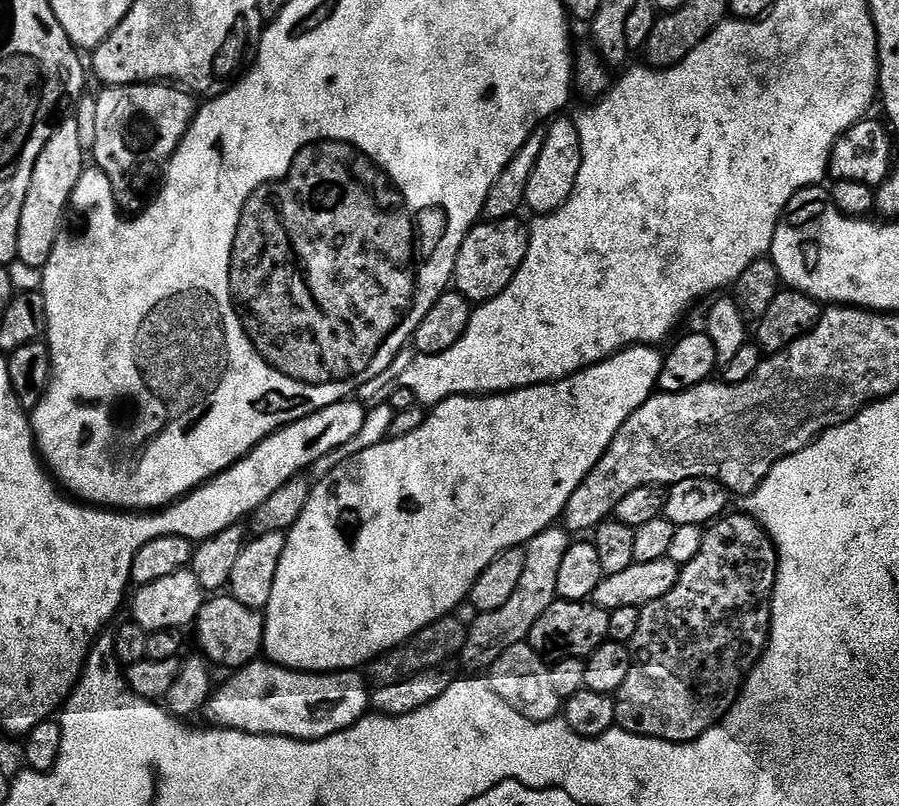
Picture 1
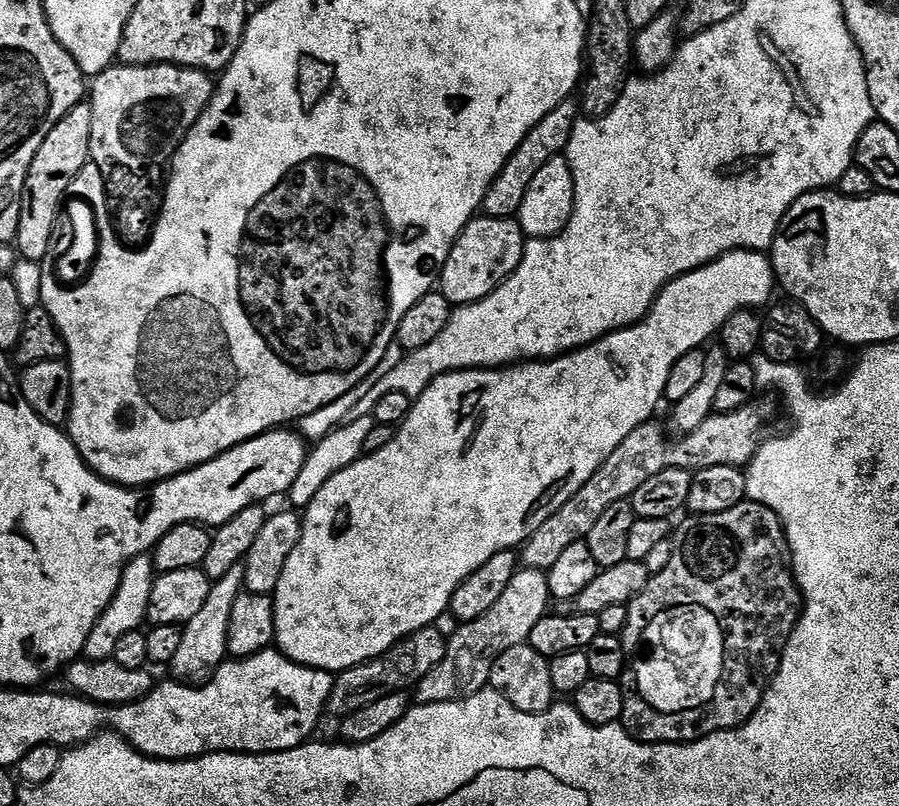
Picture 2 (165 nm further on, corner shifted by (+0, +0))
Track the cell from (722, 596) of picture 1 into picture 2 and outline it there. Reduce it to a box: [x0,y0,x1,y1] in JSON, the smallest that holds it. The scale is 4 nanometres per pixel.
[620,498,802,744]

